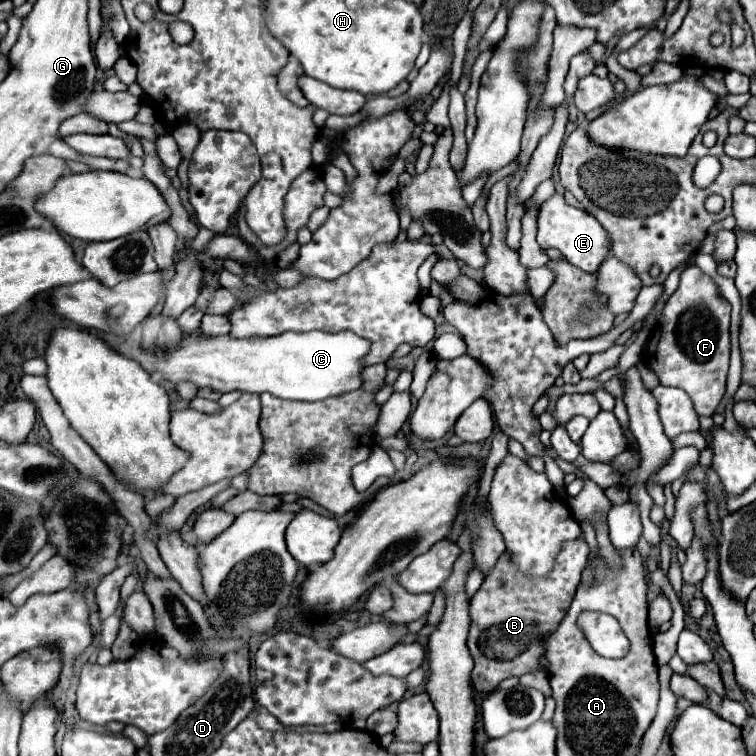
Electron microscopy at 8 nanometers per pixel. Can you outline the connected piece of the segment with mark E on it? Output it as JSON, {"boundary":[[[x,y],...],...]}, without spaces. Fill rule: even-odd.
{"boundary":[[[556,192],[550,196],[542,206],[538,214],[538,244],[542,248],[556,248],[564,254],[564,258],[574,264],[576,268],[584,272],[596,272],[602,260],[608,258],[608,246],[610,238],[608,232],[600,226],[600,222],[590,216],[588,212],[574,208],[566,202],[564,194]]]}

